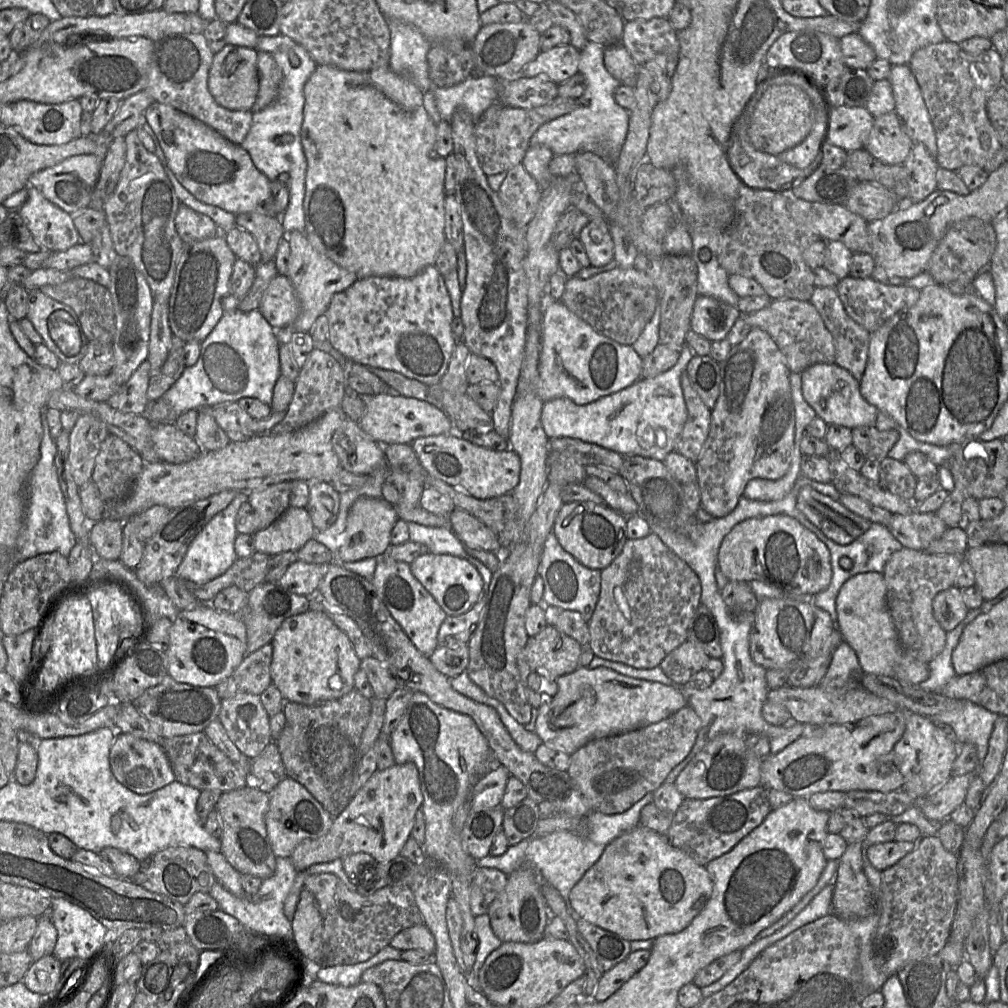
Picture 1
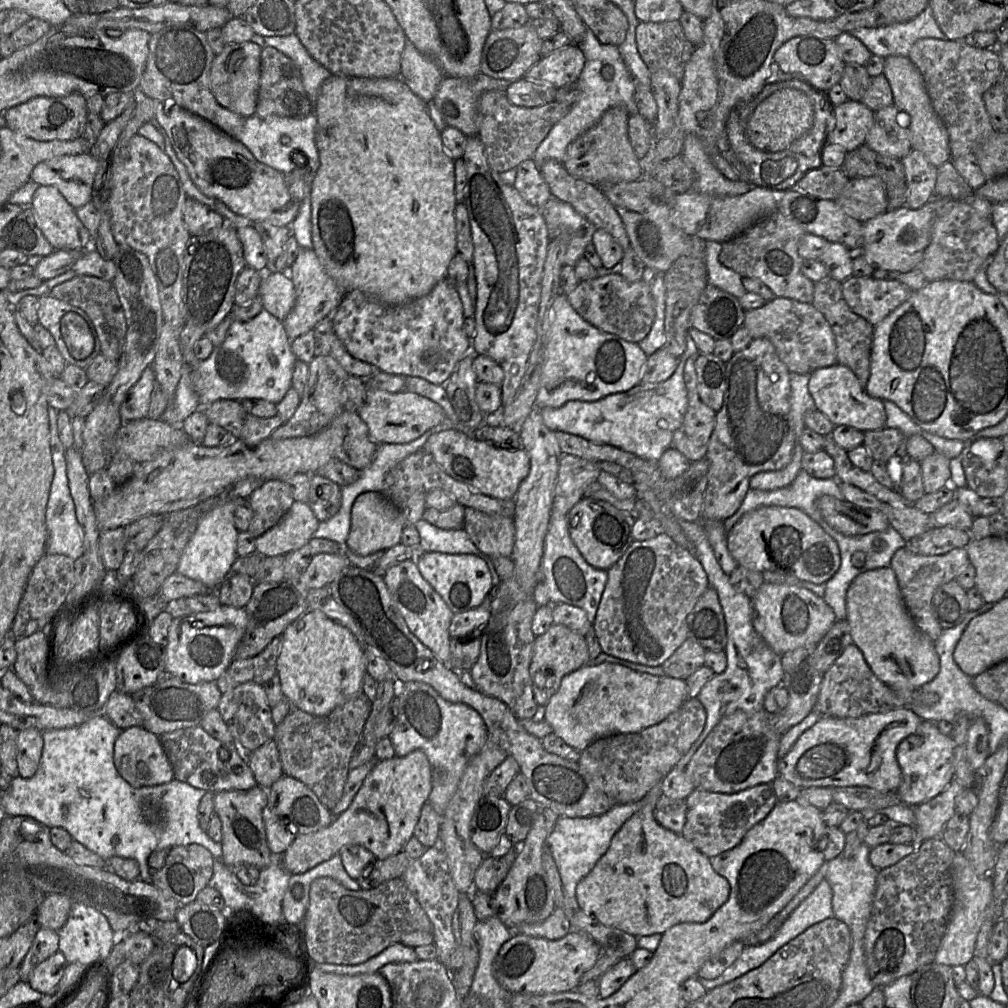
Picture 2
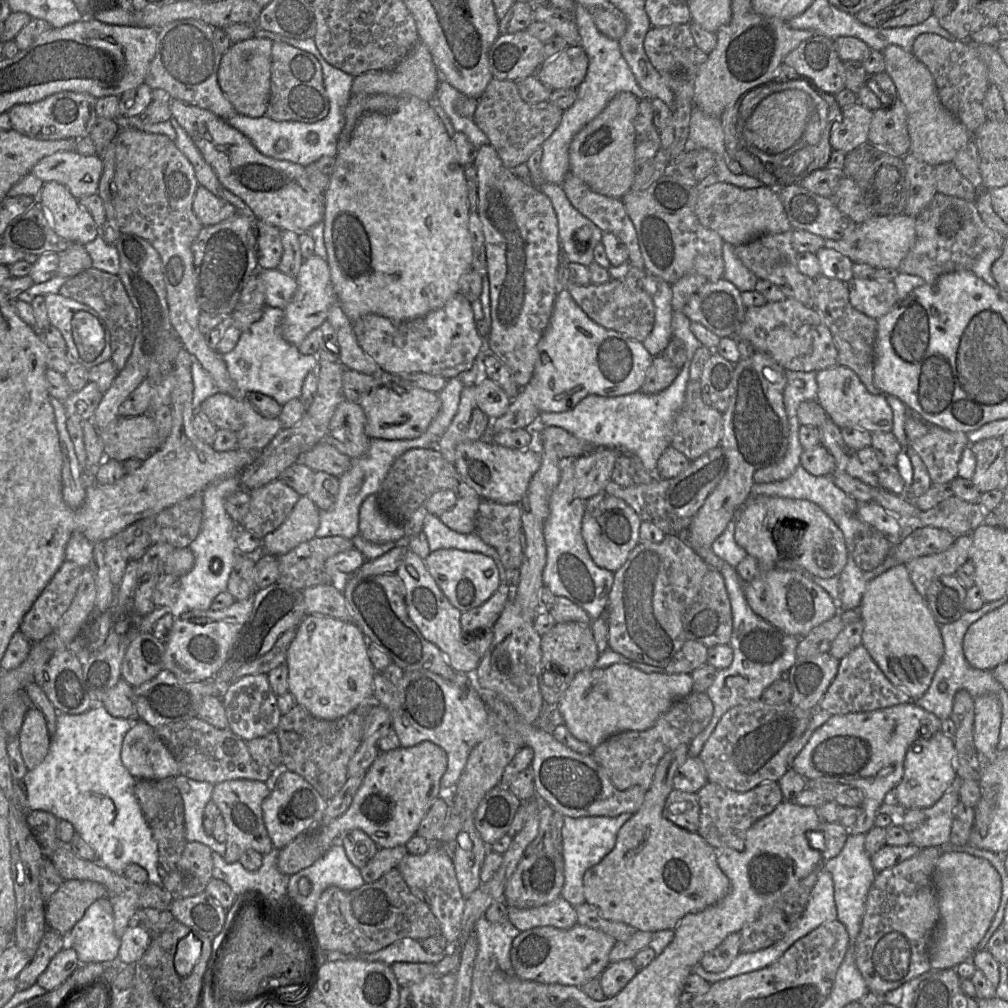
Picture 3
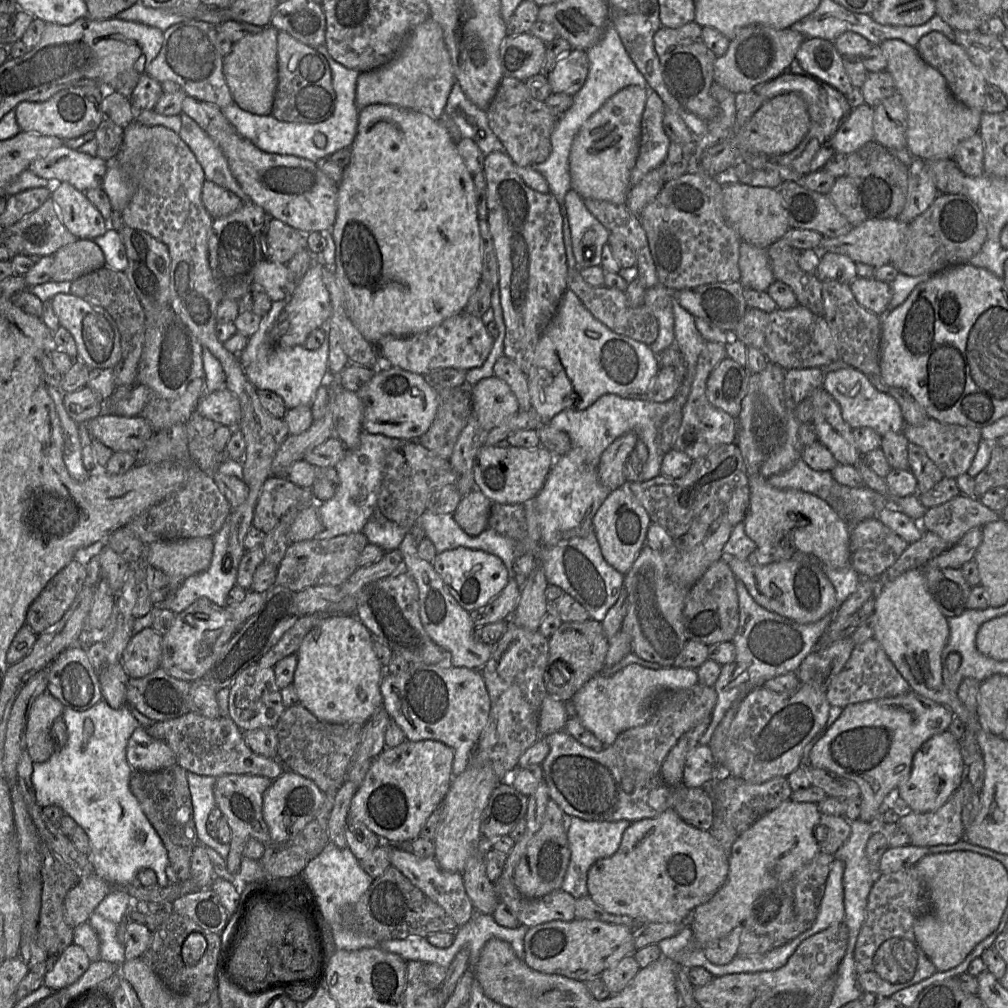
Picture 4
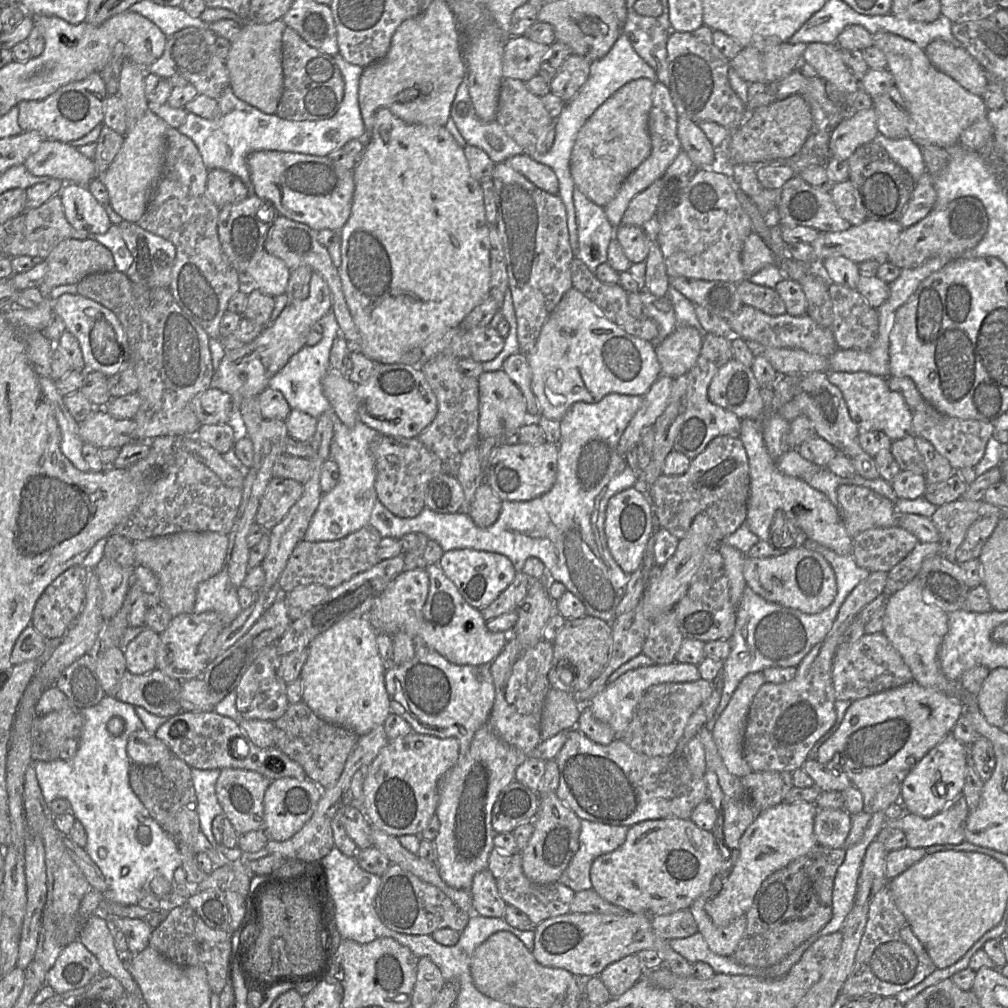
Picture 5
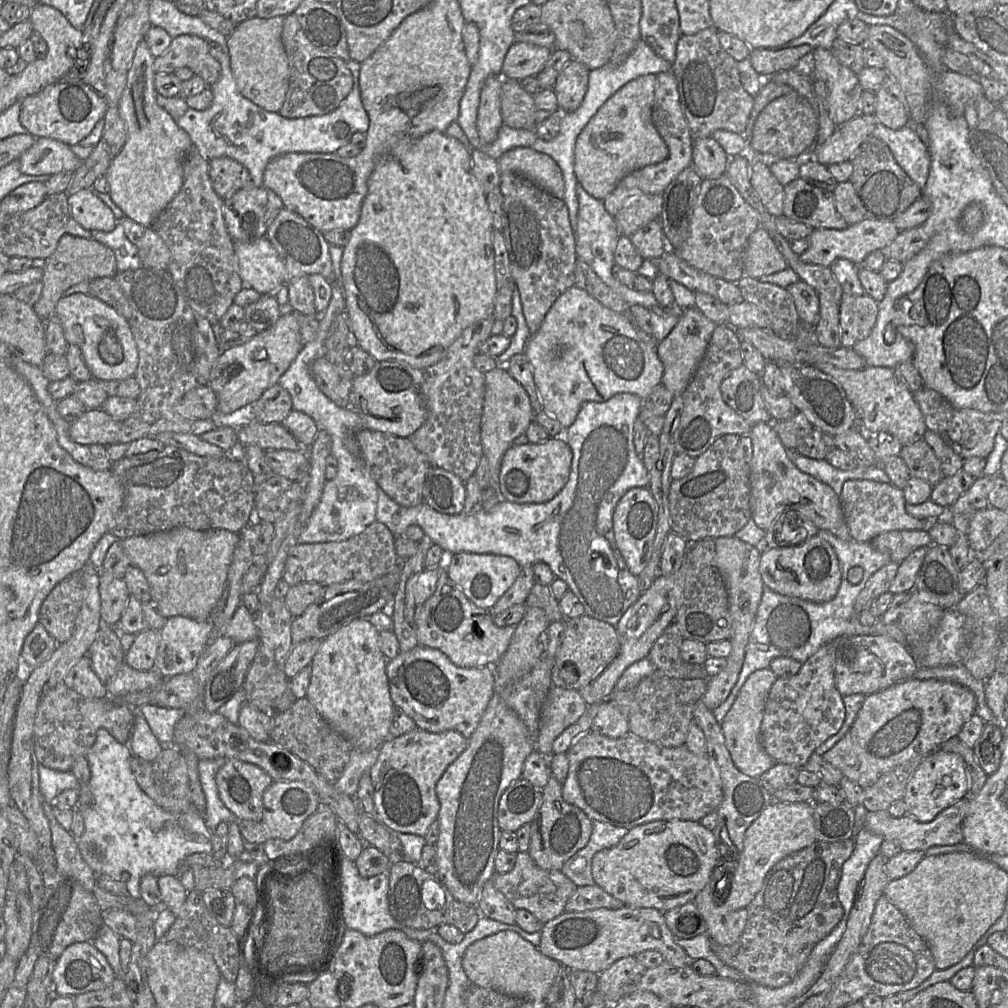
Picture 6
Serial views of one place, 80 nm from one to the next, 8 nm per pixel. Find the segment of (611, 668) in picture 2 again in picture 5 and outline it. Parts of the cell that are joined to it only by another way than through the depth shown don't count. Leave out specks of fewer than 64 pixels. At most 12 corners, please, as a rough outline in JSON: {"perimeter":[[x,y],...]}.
{"perimeter":[[679,663],[627,671],[589,702],[616,738],[629,726],[645,691],[701,679],[698,665]]}

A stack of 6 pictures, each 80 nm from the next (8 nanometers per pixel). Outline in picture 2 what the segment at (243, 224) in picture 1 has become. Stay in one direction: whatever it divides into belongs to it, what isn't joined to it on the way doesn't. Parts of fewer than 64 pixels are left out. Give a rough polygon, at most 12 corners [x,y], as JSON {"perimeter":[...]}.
{"perimeter":[[251,222],[262,238],[267,269],[288,273],[284,247],[290,229]]}

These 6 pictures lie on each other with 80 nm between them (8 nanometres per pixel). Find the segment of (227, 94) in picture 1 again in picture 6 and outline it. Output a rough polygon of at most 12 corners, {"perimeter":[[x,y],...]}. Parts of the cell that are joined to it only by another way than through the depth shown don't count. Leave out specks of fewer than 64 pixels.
{"perimeter":[[284,17],[228,37],[239,92],[279,113],[289,87]]}

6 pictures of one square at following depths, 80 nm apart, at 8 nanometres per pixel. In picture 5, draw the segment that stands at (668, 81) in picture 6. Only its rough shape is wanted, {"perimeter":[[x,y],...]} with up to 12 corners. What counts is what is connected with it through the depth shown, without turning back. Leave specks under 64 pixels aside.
{"perimeter":[[656,81],[651,153],[603,208],[614,228],[681,152],[669,88]]}

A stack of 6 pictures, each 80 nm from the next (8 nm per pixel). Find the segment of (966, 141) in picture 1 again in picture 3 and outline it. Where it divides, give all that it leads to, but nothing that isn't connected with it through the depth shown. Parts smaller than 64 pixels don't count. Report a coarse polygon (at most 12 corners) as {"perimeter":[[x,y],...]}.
{"perimeter":[[919,35],[911,52],[974,135],[990,83],[967,41]]}

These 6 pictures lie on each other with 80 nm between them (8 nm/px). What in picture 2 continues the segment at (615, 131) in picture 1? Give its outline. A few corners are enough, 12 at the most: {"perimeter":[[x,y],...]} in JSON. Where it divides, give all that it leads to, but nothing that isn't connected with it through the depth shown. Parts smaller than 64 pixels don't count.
{"perimeter":[[589,29],[578,46],[580,96],[532,158],[562,164],[610,108],[637,113],[637,85],[618,47]]}

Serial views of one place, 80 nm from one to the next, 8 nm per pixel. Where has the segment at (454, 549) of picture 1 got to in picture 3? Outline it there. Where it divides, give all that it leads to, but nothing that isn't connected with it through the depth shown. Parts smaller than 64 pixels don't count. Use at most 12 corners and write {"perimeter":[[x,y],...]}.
{"perimeter":[[427,513],[422,532],[432,551],[458,549],[491,557],[502,583],[505,567],[476,533],[462,534]]}

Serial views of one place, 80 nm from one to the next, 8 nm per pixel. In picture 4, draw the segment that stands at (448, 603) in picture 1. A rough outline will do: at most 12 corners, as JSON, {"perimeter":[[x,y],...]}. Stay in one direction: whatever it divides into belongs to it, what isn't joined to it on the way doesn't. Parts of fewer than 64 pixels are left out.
{"perimeter":[[458,547],[432,562],[468,612],[508,584],[504,562]]}

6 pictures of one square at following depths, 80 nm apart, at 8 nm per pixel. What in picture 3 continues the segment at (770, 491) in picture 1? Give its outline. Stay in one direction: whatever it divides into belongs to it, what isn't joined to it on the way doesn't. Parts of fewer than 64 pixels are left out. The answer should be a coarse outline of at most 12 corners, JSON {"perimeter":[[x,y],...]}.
{"perimeter":[[790,430],[787,451],[775,465],[757,470],[756,484],[788,478],[804,450],[799,433]]}

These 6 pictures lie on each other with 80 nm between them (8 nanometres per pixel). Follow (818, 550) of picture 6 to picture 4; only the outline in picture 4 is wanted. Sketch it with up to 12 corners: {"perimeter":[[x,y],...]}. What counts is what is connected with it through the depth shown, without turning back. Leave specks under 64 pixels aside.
{"perimeter":[[815,556],[721,557],[761,607],[797,623],[835,608]]}

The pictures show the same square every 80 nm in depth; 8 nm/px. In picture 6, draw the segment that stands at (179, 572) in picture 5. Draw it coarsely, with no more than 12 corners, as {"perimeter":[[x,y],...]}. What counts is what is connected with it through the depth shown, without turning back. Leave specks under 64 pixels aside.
{"perimeter":[[240,533],[122,539],[165,618],[209,621]]}

